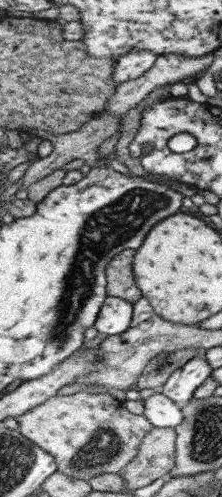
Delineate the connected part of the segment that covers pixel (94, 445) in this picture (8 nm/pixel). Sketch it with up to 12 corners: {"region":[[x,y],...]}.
{"region":[[106,393],[56,396],[19,432],[62,474],[119,474],[155,428]]}

